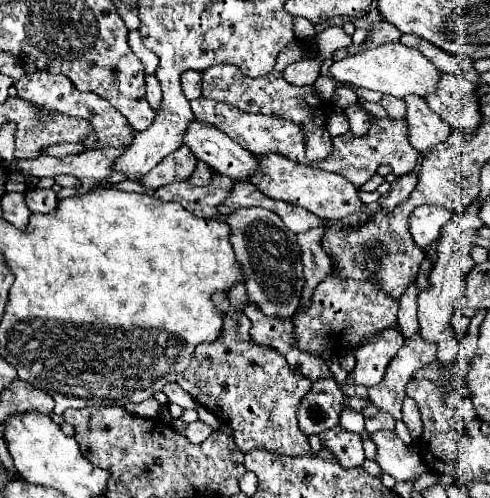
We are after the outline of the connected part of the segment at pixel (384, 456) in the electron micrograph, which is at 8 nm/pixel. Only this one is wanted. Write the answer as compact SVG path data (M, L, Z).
M375 432L371 440L377 444L377 458L375 462L381 470L395 478L395 482L415 482L419 476L427 472L425 462L417 452L405 446L395 432Z

